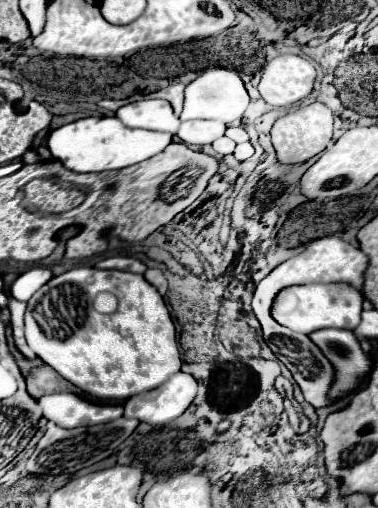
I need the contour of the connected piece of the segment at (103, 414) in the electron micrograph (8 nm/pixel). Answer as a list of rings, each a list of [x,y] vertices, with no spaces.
[[[49,393],[37,403],[43,417],[63,429],[109,423],[123,415],[123,405],[95,405],[75,393]]]

